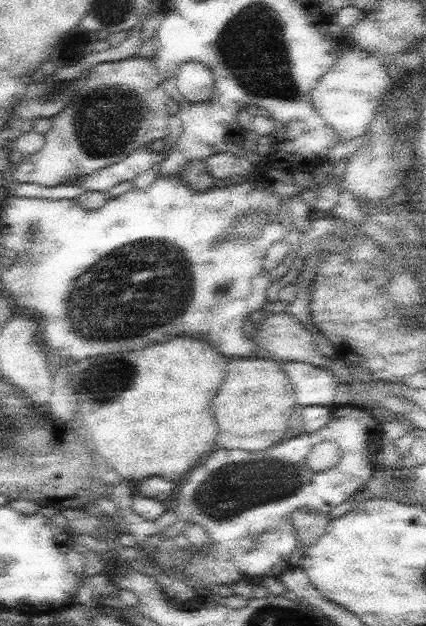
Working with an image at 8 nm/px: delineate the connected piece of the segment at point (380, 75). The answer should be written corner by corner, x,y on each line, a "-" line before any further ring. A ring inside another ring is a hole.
346,38
340,39
339,55
334,66
320,79
311,92
314,108
338,133
340,143
358,138
376,116
382,99
393,88
393,78
387,64
366,51
358,51

